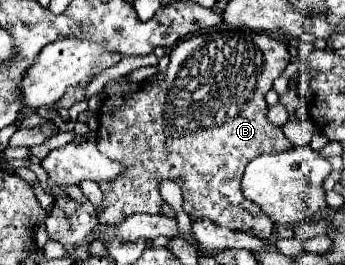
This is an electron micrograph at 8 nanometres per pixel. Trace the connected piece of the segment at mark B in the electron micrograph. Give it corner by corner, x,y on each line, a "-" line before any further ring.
219,29
209,35
193,35
181,41
171,51
171,63
167,71
159,73
159,83
117,83
105,85
107,97
103,99
97,119
97,147
109,159
117,159
127,167
127,173
111,183
99,183
105,195
105,209
99,215
103,223
119,223
131,213
161,213
163,197
159,183
169,179
181,179
183,209
193,219
211,219
219,227
233,231
247,231
261,239
269,239
273,221
241,193
241,177
247,163
263,153
281,153
293,145
283,135
281,127
267,121
265,93
273,87
273,81
285,71
291,61
285,43
271,35
255,33
247,29

